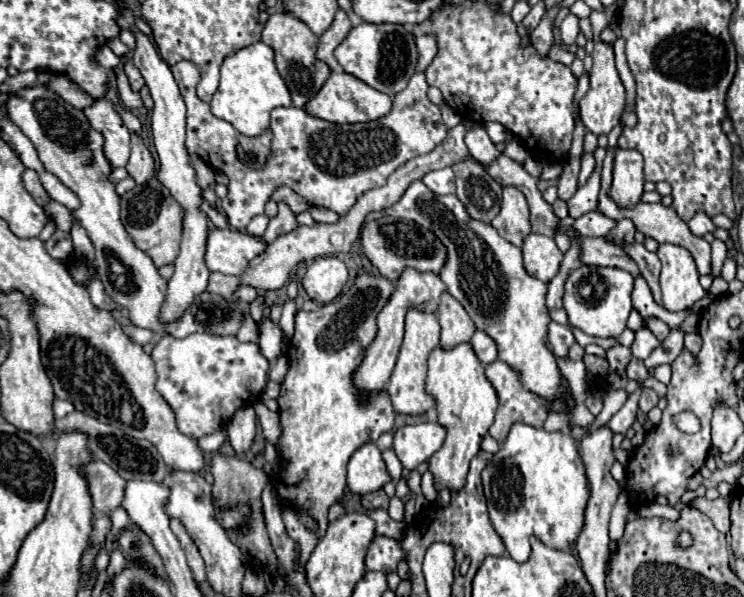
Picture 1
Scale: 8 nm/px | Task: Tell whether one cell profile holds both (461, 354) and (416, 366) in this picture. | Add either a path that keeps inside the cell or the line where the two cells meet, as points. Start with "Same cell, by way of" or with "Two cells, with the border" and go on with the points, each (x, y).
Two cells, with the border (434, 410), (435, 399), (427, 392), (426, 379), (428, 376), (429, 354), (439, 346)

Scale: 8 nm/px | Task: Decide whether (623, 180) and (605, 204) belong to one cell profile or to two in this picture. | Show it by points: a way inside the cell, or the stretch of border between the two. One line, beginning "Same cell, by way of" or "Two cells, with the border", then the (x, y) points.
Two cells, with the border (617, 148), (614, 157), (614, 173), (613, 183), (609, 192), (610, 197), (620, 209), (634, 208), (641, 202)

